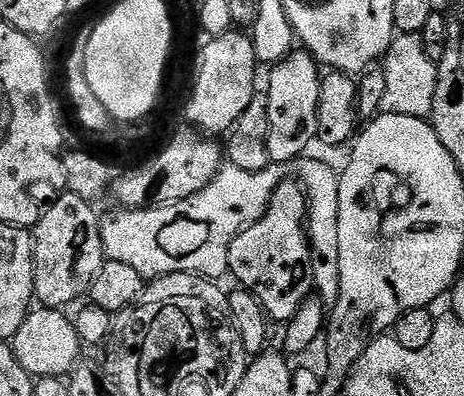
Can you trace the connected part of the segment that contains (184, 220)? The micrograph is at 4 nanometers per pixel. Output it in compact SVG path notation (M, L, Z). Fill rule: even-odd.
M230 164L224 165L211 183L205 188L201 188L201 192L197 192L193 196L189 196L185 200L181 200L172 206L152 206L149 210L124 210L120 209L119 214L115 214L111 219L102 223L103 228L103 252L110 261L120 262L121 264L129 264L129 268L137 268L137 272L143 274L144 279L154 280L157 278L164 278L167 274L198 274L200 278L208 280L219 280L222 274L228 273L227 261L229 260L229 248L233 244L236 236L246 228L252 226L257 220L261 220L261 216L267 210L267 206L271 202L273 192L280 184L285 181L285 174L283 174L284 167L279 164L272 164L267 166L261 172L245 172L241 168L232 166Z

